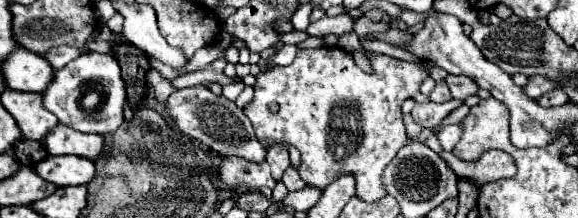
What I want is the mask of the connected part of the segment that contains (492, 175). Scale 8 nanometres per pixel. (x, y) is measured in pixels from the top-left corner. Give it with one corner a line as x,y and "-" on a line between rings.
489,150
477,162
463,162
453,152
443,152
443,158
451,166
451,170
455,170
457,176
467,176
477,184
511,178
515,174
513,158
501,150

